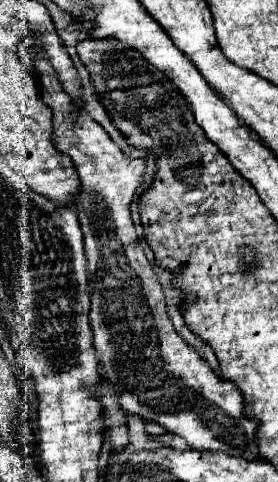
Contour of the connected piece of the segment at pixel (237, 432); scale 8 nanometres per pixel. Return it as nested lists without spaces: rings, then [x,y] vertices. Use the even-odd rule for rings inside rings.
[[[36,59],[36,71],[40,73],[42,99],[52,109],[52,127],[54,127],[52,141],[56,143],[56,149],[60,153],[66,153],[72,157],[82,183],[82,193],[76,199],[76,211],[82,223],[84,249],[88,259],[88,277],[92,285],[90,325],[94,333],[94,349],[100,361],[102,377],[116,389],[120,407],[126,413],[140,415],[146,421],[158,423],[168,433],[186,439],[188,447],[206,449],[206,451],[224,451],[228,455],[236,455],[244,459],[258,459],[258,447],[254,437],[256,423],[244,417],[244,401],[240,391],[234,387],[234,383],[228,383],[216,377],[208,361],[202,359],[202,355],[176,333],[166,313],[162,287],[136,237],[132,217],[130,217],[130,203],[144,179],[146,159],[140,159],[140,157],[134,159],[122,153],[122,149],[108,137],[108,133],[94,119],[90,119],[86,111],[80,111],[80,115],[72,119],[70,115],[72,99],[62,91],[54,75],[54,69],[46,59]]]

